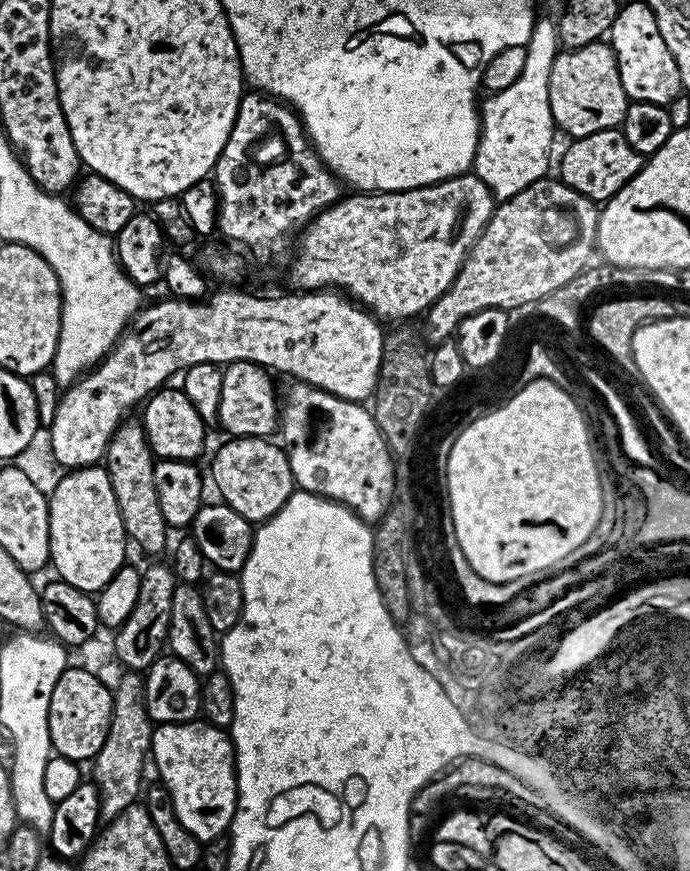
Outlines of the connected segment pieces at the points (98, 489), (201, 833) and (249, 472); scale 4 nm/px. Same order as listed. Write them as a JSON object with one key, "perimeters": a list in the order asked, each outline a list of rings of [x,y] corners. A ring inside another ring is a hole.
{"perimeters":[[[[104,466],[77,468],[69,471],[68,484],[57,479],[53,492],[48,496],[48,521],[50,522],[50,557],[51,567],[56,567],[55,575],[70,586],[89,594],[96,594],[99,588],[113,583],[117,573],[126,564],[124,544],[126,537],[122,526],[122,514],[118,510],[118,502],[114,498],[114,486]]],[[[207,722],[180,724],[157,723],[152,729],[150,760],[156,763],[159,783],[169,794],[172,810],[178,822],[201,845],[207,846],[211,840],[227,833],[232,827],[236,813],[236,760],[231,735],[223,728],[215,728]]],[[[237,436],[225,439],[225,441],[225,454],[216,456],[212,460],[211,483],[212,480],[216,483],[216,488],[220,491],[219,499],[223,503],[228,504],[238,514],[242,514],[242,518],[249,520],[253,526],[259,526],[264,521],[269,520],[274,514],[278,514],[278,510],[282,510],[284,503],[293,494],[294,481],[288,455],[279,443],[271,444],[273,442],[271,439],[262,436]]]]}

